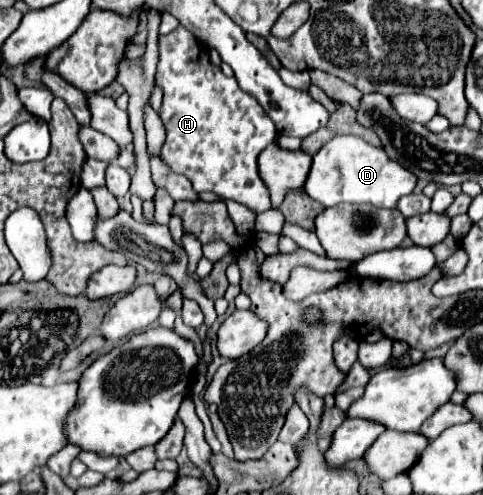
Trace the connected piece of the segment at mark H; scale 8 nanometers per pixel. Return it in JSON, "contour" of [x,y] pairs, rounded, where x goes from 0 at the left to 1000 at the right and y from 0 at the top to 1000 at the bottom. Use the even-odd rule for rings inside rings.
{"contour":[[[369,53],[360,65],[344,73],[327,73],[327,97],[331,97],[331,121],[323,137],[323,170],[340,186],[335,206],[335,246],[344,259],[344,287],[335,303],[335,323],[360,339],[364,352],[385,356],[406,388],[443,388],[460,404],[484,404],[505,412],[509,420],[526,424],[530,432],[559,424],[559,392],[547,376],[542,360],[530,343],[530,319],[555,287],[571,279],[567,246],[555,238],[547,218],[538,218],[534,202],[501,182],[489,166],[489,158],[472,158],[460,149],[451,133],[435,125],[431,97],[418,93],[398,65],[389,65],[381,53]]]}

